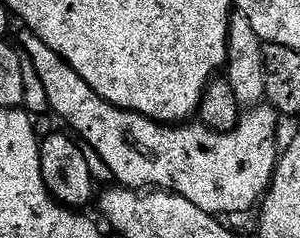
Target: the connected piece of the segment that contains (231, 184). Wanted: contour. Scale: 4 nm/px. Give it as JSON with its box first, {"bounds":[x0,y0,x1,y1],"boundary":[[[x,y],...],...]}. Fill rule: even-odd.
{"bounds":[18,28,281,216],"boundary":[[[23,28],[20,29],[20,31],[20,43],[18,42],[18,45],[21,47],[22,53],[25,55],[26,61],[29,63],[33,74],[33,69],[35,69],[35,74],[37,77],[39,77],[39,86],[41,89],[43,89],[43,94],[45,97],[47,97],[47,102],[49,105],[51,105],[52,112],[55,113],[61,121],[68,122],[68,124],[72,126],[70,129],[74,131],[74,133],[78,135],[78,137],[82,139],[82,141],[86,143],[88,147],[90,147],[93,154],[93,149],[95,149],[96,155],[94,154],[94,157],[96,159],[99,157],[100,160],[103,161],[109,169],[111,169],[111,174],[113,177],[115,177],[114,181],[118,183],[118,185],[130,186],[132,188],[158,188],[172,194],[180,194],[185,200],[189,200],[193,204],[197,204],[197,208],[201,208],[205,213],[214,214],[216,216],[224,216],[223,214],[243,214],[247,209],[250,208],[251,205],[252,209],[252,207],[254,207],[256,203],[260,201],[261,195],[264,193],[264,191],[266,191],[267,186],[271,183],[271,177],[275,171],[275,163],[278,162],[281,153],[280,143],[275,143],[275,125],[277,125],[278,122],[281,122],[281,118],[280,115],[276,114],[275,111],[271,109],[270,105],[263,104],[258,108],[248,109],[246,113],[240,117],[237,128],[235,130],[230,130],[228,134],[218,134],[202,124],[164,124],[161,122],[154,122],[152,118],[141,116],[132,110],[122,110],[113,104],[109,104],[105,100],[101,100],[101,96],[97,96],[97,92],[93,92],[93,88],[89,88],[89,84],[85,84],[85,80],[81,80],[81,76],[77,76],[77,72],[73,72],[73,68],[70,66],[70,64],[68,64],[65,60],[61,60],[61,56],[57,56],[57,52],[53,52],[53,48],[49,48],[49,44],[45,44],[45,40],[41,40],[39,37],[37,37],[32,30]]]}

